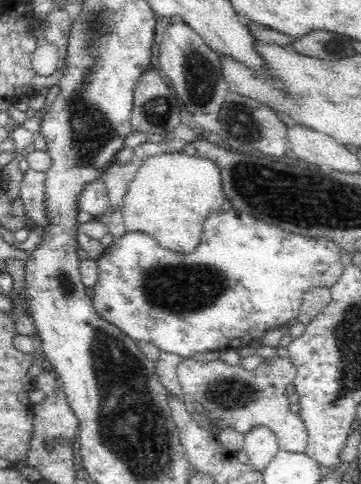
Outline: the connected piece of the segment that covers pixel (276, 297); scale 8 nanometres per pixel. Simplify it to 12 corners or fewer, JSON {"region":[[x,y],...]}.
{"region":[[235,209],[191,253],[126,231],[95,312],[193,358],[332,288],[338,245]]}

